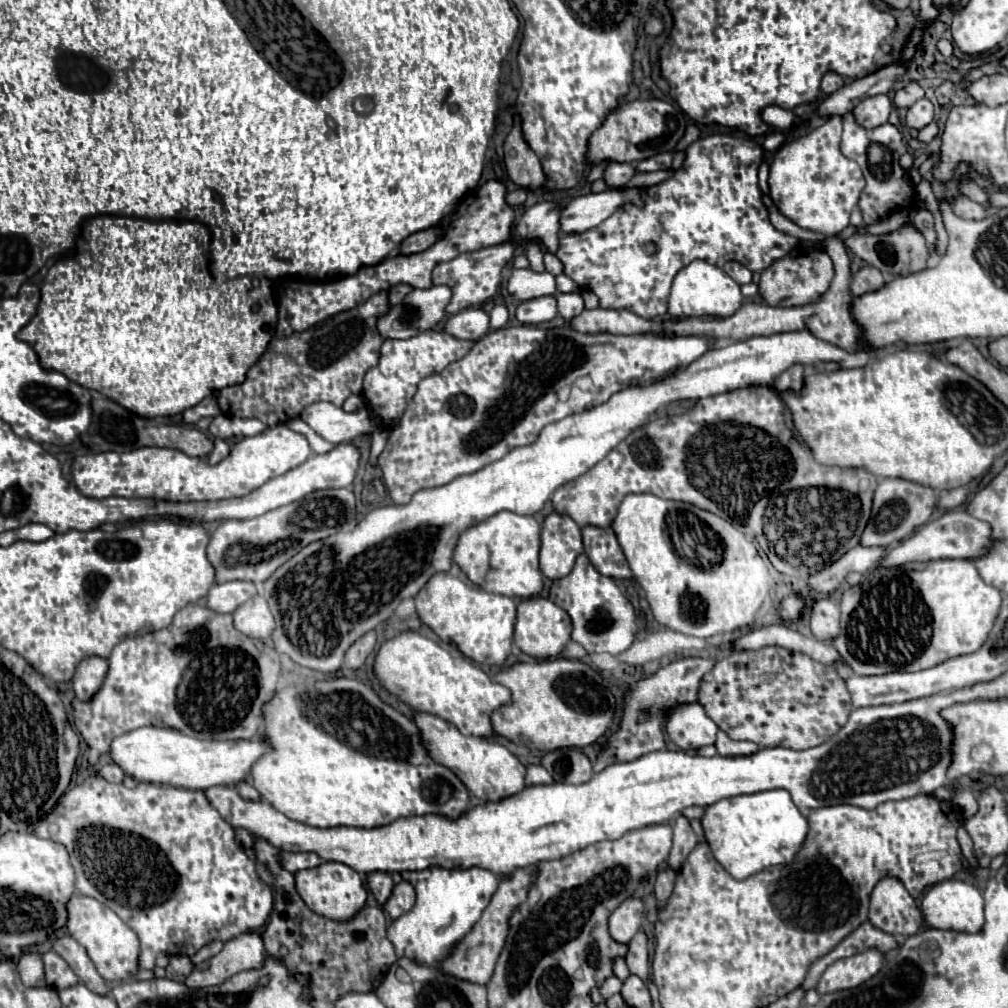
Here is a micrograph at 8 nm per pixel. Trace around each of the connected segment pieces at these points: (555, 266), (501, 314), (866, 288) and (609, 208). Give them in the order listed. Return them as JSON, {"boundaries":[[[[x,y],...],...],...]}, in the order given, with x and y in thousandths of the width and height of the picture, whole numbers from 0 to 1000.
{"boundaries":[[[[541,251],[541,267],[545,269],[545,271],[549,271],[549,273],[555,273],[555,271],[559,271],[559,263],[557,263],[557,259],[549,253],[549,251]]],[[[491,303],[487,309],[487,324],[489,326],[497,326],[501,324],[505,318],[505,309],[501,303]]],[[[854,265],[848,273],[846,273],[846,279],[844,279],[844,291],[848,295],[854,295],[856,291],[862,291],[862,289],[870,289],[878,283],[878,277],[874,273],[872,267],[866,267],[866,265]]],[[[604,186],[596,191],[570,195],[557,211],[557,229],[578,231],[586,225],[592,225],[616,203],[636,203],[636,189],[638,188],[634,186]]]]}

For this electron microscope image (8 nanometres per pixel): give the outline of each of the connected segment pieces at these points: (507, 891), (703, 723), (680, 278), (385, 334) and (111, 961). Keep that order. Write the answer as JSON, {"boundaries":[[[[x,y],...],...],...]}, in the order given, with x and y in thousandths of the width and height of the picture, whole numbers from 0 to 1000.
{"boundaries":[[[[527,858],[521,862],[513,862],[505,870],[499,870],[495,874],[493,886],[489,888],[487,896],[481,900],[481,904],[479,904],[477,912],[471,916],[469,924],[465,928],[461,928],[459,934],[453,936],[449,945],[439,955],[436,955],[441,965],[447,965],[453,971],[461,971],[461,973],[475,975],[475,977],[481,977],[487,971],[493,949],[501,938],[501,930],[505,928],[505,910],[509,908],[509,902],[513,902],[513,898],[517,898],[521,894],[521,890],[525,886],[525,878],[529,878],[531,870],[533,870],[533,860]]],[[[695,697],[670,699],[660,707],[660,725],[666,735],[682,745],[689,745],[697,739],[709,737],[709,727],[713,721],[701,711]]],[[[686,259],[682,265],[678,265],[666,285],[664,293],[664,313],[666,314],[695,314],[695,313],[713,313],[723,314],[727,313],[737,301],[735,285],[729,281],[717,267],[701,261],[701,259]]],[[[430,283],[426,287],[410,287],[396,303],[390,303],[384,313],[374,318],[380,336],[406,336],[418,328],[430,326],[439,314],[447,299],[443,283]]],[[[72,888],[68,892],[66,906],[68,906],[66,926],[86,941],[90,953],[94,955],[98,967],[104,973],[120,975],[124,971],[130,971],[136,965],[136,961],[138,961],[138,957],[136,957],[138,932],[136,932],[134,924],[126,916],[122,916],[120,910],[116,910],[116,906],[112,906],[100,894],[92,892],[92,890],[84,890],[84,888]]]]}

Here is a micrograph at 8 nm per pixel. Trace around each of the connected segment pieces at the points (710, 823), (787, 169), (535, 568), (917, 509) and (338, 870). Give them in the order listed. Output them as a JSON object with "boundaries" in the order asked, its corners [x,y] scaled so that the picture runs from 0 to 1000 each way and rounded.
{"boundaries":[[[[777,783],[715,793],[699,803],[695,816],[707,850],[729,872],[741,872],[761,860],[785,856],[803,826],[801,811]]],[[[826,114],[803,134],[775,144],[763,172],[763,193],[771,207],[793,225],[818,233],[828,233],[842,223],[842,213],[858,186],[854,166],[834,152],[832,138],[834,116]]],[[[497,507],[469,523],[465,523],[451,543],[449,557],[461,570],[485,588],[503,592],[531,592],[539,586],[539,568],[535,564],[537,521],[527,511]]],[[[876,475],[868,487],[868,495],[866,495],[866,507],[864,507],[864,515],[856,527],[854,533],[854,541],[866,543],[866,541],[880,541],[886,543],[890,539],[894,539],[898,533],[902,533],[912,521],[920,519],[926,503],[928,503],[928,487],[924,483],[916,483],[910,481],[906,477],[898,477],[898,475]]],[[[322,854],[313,862],[295,864],[293,872],[295,872],[295,886],[307,898],[307,902],[330,914],[346,914],[346,910],[352,910],[362,900],[364,890],[366,890],[360,868],[356,868],[352,862],[348,862],[342,856]]]]}

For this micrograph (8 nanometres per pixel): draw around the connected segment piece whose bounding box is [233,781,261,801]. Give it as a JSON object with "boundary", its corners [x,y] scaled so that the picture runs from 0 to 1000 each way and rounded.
{"boundary":[[[239,775],[239,779],[231,779],[237,787],[239,787],[239,791],[243,791],[245,795],[257,795],[259,793],[259,789],[251,783],[251,779],[247,777],[247,775]]]}

